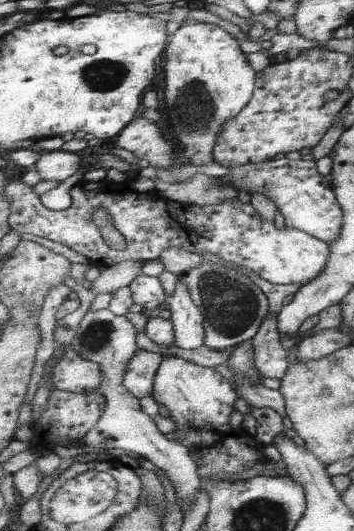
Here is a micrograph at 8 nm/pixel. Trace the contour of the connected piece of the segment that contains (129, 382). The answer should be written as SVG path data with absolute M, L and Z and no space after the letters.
M139 350L129 360L125 378L123 378L123 386L136 397L153 397L156 376L163 358L165 356L157 352Z

